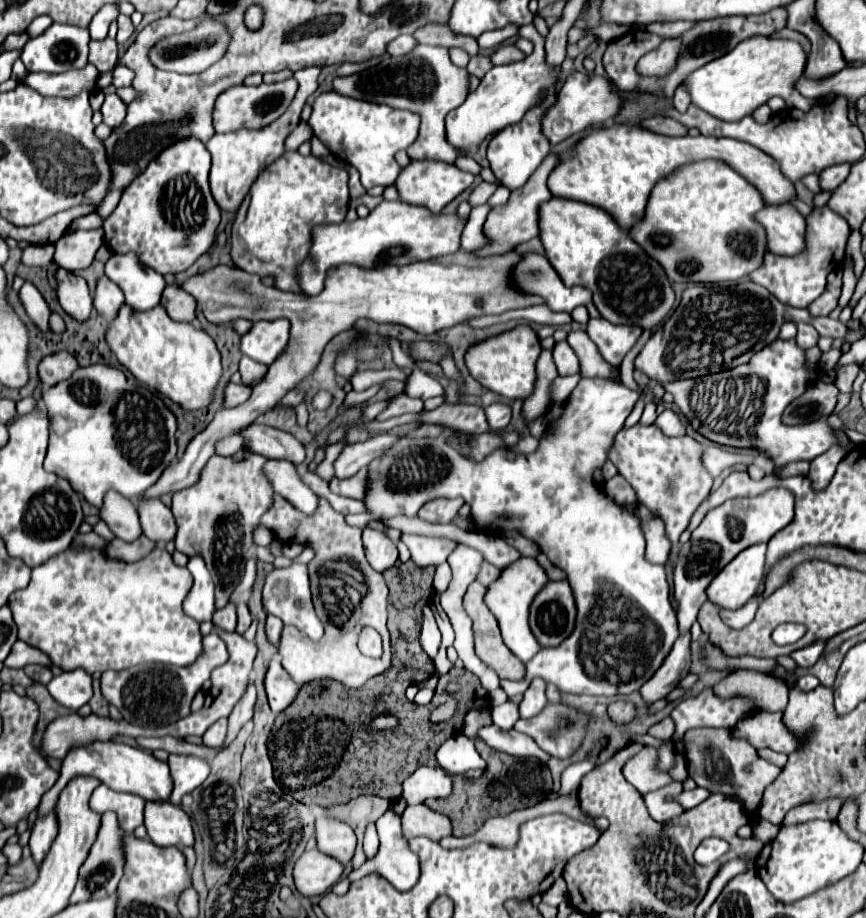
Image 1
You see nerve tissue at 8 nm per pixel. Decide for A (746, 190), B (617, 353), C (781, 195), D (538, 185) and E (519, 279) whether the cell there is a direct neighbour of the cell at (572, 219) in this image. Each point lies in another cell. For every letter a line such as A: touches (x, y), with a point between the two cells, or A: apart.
A: touches (651, 256)
B: touches (621, 324)
C: touches (594, 206)
D: touches (539, 216)
E: touches (563, 281)

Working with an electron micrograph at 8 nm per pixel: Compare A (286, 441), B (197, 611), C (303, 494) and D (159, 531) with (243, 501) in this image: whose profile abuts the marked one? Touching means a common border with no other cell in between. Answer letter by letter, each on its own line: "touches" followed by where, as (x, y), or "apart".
A: touches (257, 453)
B: touches (211, 577)
C: touches (267, 477)
D: touches (175, 521)

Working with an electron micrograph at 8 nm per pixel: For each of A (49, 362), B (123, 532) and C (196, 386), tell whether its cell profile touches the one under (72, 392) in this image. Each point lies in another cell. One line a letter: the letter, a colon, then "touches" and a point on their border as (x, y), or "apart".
A: touches (64, 379)
B: touches (119, 493)
C: touches (150, 389)

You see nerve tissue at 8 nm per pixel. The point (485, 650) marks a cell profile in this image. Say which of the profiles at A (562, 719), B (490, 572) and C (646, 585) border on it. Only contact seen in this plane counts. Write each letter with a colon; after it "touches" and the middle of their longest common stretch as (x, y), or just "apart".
A: apart
B: touches (482, 583)
C: touches (516, 680)

